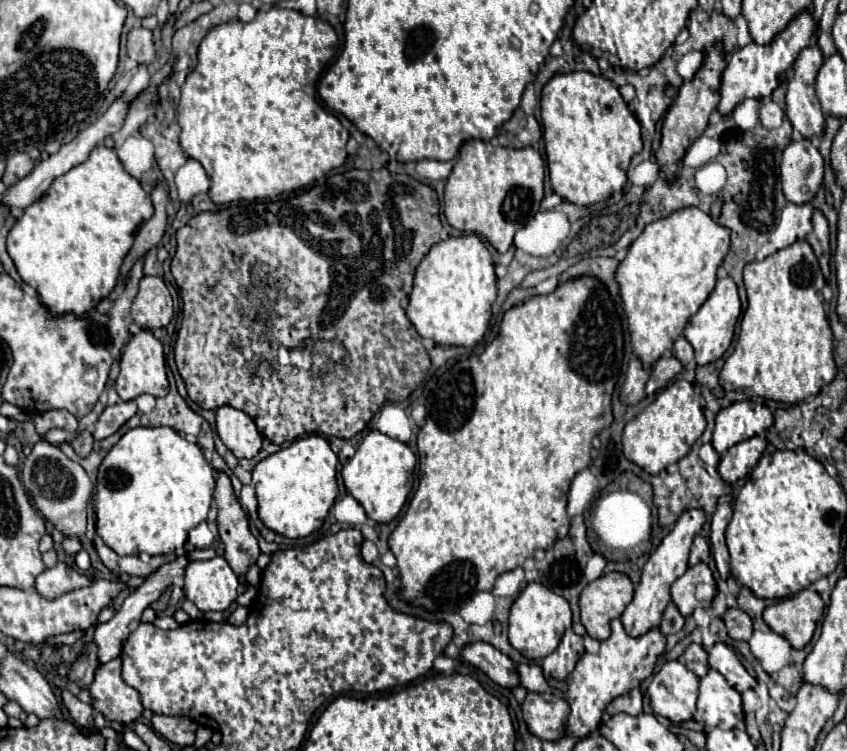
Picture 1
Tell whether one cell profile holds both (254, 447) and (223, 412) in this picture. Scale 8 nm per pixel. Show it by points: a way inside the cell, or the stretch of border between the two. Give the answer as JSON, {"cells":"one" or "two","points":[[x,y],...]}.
{"cells":"one","points":[[234,443],[233,426]]}

